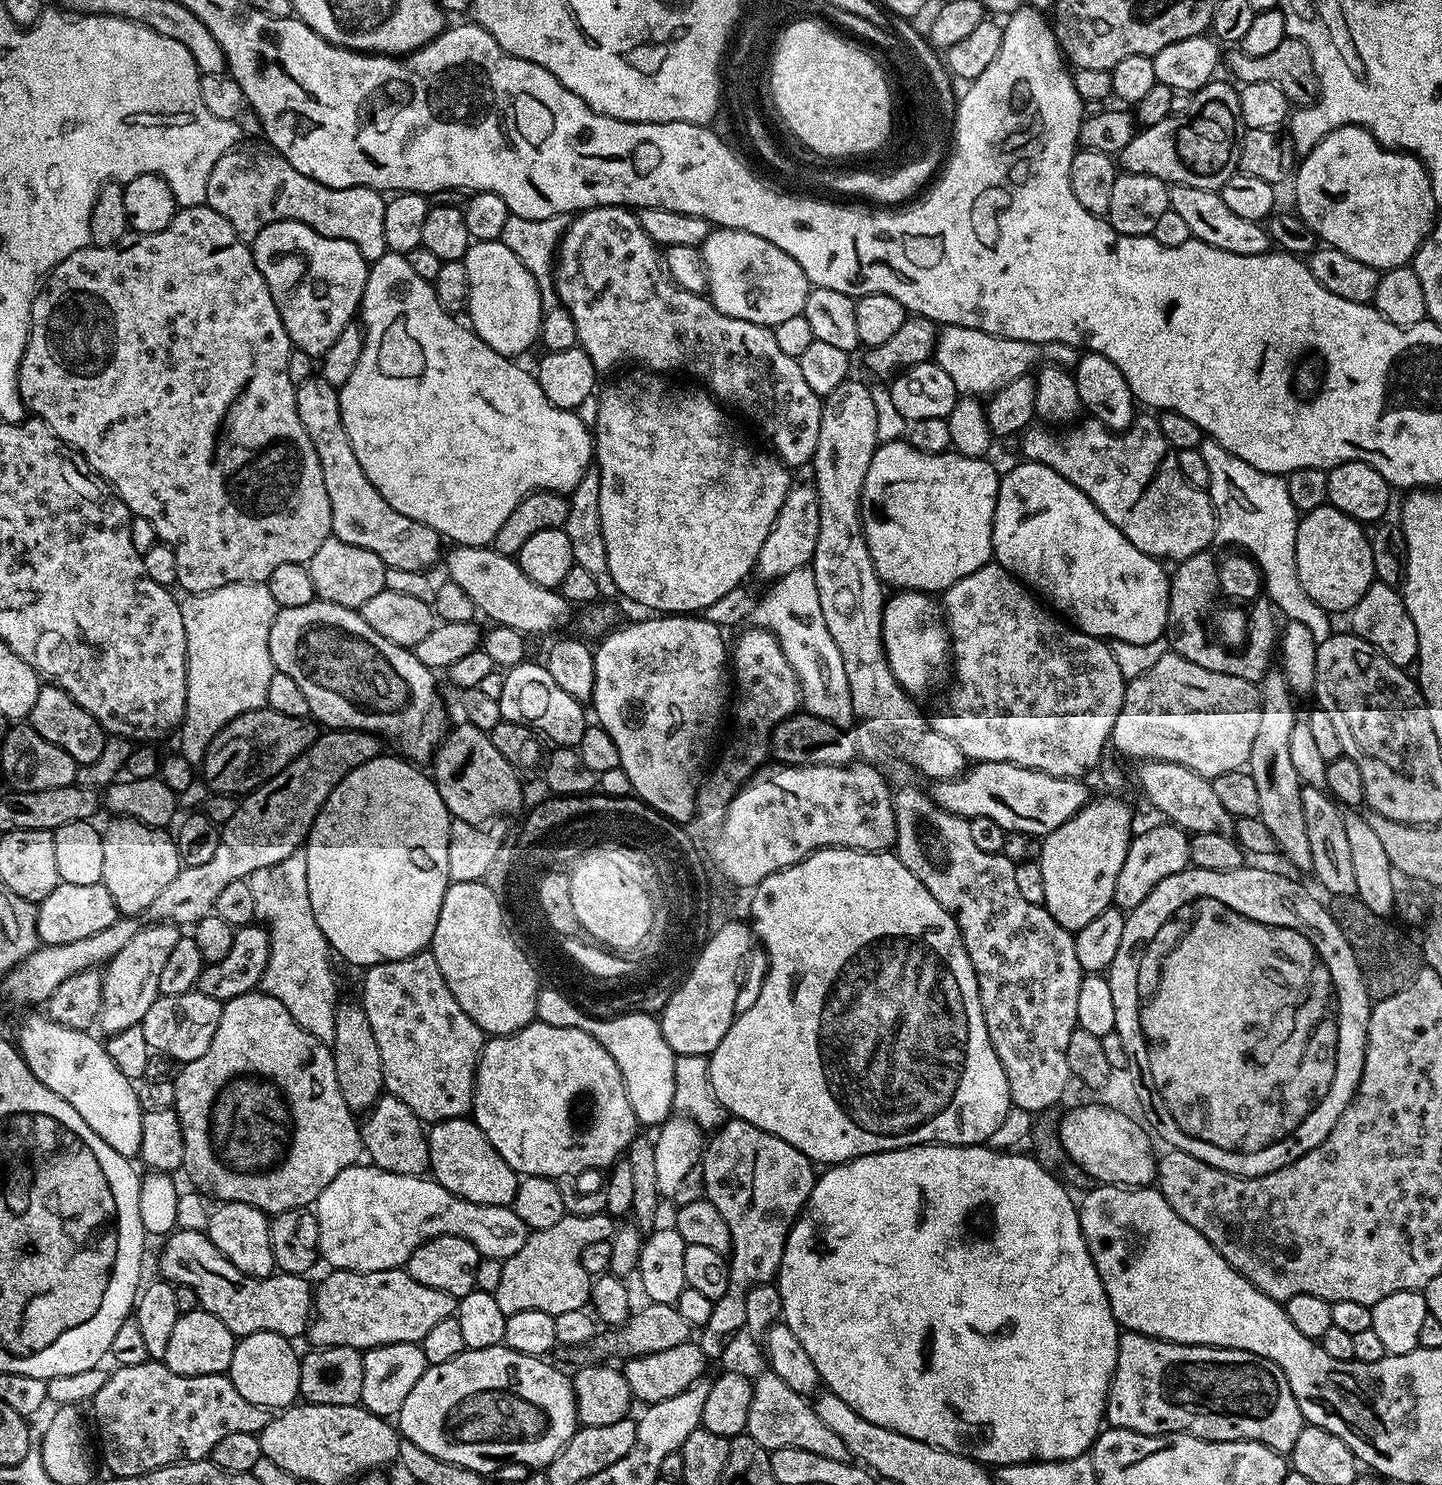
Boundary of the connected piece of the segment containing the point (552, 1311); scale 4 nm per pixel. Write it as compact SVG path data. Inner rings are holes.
M603 1211L585 1216L565 1214L560 1221L554 1223L554 1226L529 1231L522 1250L518 1250L518 1254L505 1260L502 1266L502 1279L498 1281L498 1290L494 1294L498 1307L502 1309L502 1314L509 1316L518 1314L518 1310L542 1310L542 1314L556 1317L558 1314L566 1314L569 1310L584 1308L592 1299L593 1277L589 1276L582 1266L580 1261L582 1250L586 1250L590 1242L611 1240L616 1234L617 1227L617 1221L608 1212Z

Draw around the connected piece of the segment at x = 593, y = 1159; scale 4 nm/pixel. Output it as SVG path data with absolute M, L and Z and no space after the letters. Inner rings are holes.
M539 1019L527 1024L522 1030L512 1033L511 1036L494 1036L485 1043L484 1049L480 1051L480 1064L476 1068L476 1089L472 1095L470 1116L476 1121L482 1134L486 1134L486 1138L494 1146L494 1150L498 1150L498 1154L502 1154L502 1158L521 1177L561 1178L560 1176L576 1176L579 1172L592 1172L595 1168L611 1169L612 1165L627 1153L628 1144L638 1132L638 1121L634 1110L630 1110L630 1098L626 1094L626 1086L622 1074L618 1070L618 1062L614 1062L614 1058L610 1058L607 1050L586 1030L567 1028L566 1026L550 1026Z

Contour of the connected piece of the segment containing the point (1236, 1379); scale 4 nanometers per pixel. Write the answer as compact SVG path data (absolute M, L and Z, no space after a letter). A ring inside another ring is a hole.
M1121 1331L1118 1342L1118 1362L1112 1375L1112 1385L1108 1388L1108 1405L1104 1408L1107 1423L1114 1428L1134 1430L1138 1434L1157 1436L1171 1432L1185 1432L1203 1440L1253 1440L1273 1448L1281 1454L1291 1453L1294 1442L1298 1442L1298 1434L1305 1426L1304 1415L1300 1413L1298 1402L1294 1398L1294 1390L1290 1390L1290 1382L1286 1382L1286 1374L1274 1362L1261 1356L1250 1354L1246 1350L1233 1348L1211 1348L1205 1344L1172 1344L1169 1340L1156 1340L1152 1336L1143 1336L1141 1332Z

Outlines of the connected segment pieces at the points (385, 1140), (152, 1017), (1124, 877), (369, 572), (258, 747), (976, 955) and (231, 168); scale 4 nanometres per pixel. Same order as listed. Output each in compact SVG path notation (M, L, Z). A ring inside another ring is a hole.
M381 1095L373 1108L368 1109L360 1124L360 1142L366 1156L375 1167L390 1174L424 1176L429 1171L430 1150L424 1121L398 1098Z
M193 990L186 994L160 996L146 1010L146 1018L142 1018L142 1035L152 1047L153 1053L169 1056L172 1060L180 1060L181 1065L194 1062L194 1058L202 1058L206 1050L210 1050L210 1042L214 1038L214 1030L218 1030L218 1022L224 1009L221 1001Z
M1159 822L1145 832L1137 831L1130 842L1130 850L1126 850L1126 862L1122 862L1122 871L1118 873L1118 883L1114 885L1113 905L1121 910L1131 910L1140 907L1143 900L1148 899L1150 890L1158 886L1175 872L1183 872L1190 864L1190 836L1184 829L1176 827L1171 822Z
M333 535L322 542L322 546L318 546L314 558L308 560L307 566L317 597L338 606L358 610L370 602L374 594L385 589L386 574L382 558L378 558L378 554L373 554L371 550L362 550L362 546L350 546L350 542L342 542Z
M266 706L250 710L231 720L212 739L202 761L203 783L213 793L224 792L227 796L250 793L297 760L316 741L317 735L317 721L311 718L290 718L290 714L278 714L278 710Z
M897 787L892 797L892 805L894 806L894 818L896 819L894 855L906 866L906 870L910 870L910 874L914 874L914 878L918 878L918 882L922 882L922 886L926 886L926 890L930 890L930 894L934 894L936 901L954 918L954 922L962 934L964 945L966 946L966 954L974 966L986 1030L990 1034L990 1042L994 1046L994 1054L998 1054L998 1062L1002 1062L1002 1070L1006 1074L1006 1082L1010 1086L1010 1098L1013 1105L1033 1114L1047 1108L1056 1108L1059 1105L1059 1100L1064 1096L1064 1091L1068 1088L1068 1080L1071 1081L1073 1079L1070 1066L1066 1062L1066 1046L1070 1043L1070 1034L1074 1034L1074 1030L1078 1027L1076 1023L1078 1018L1078 986L1082 979L1082 973L1078 966L1078 954L1074 950L1075 935L1069 932L1067 928L1061 926L1048 913L1048 909L1043 904L1026 902L1026 898L1022 898L1022 894L1014 882L1016 864L999 852L982 854L982 850L978 850L978 845L972 840L970 826L965 817L942 810L942 806L938 806L932 801L929 793L925 789L923 792L920 788Z
M244 142L222 154L214 170L210 170L210 182L206 182L208 207L218 210L234 226L240 240L251 242L263 228L279 220L297 220L326 238L354 242L369 262L384 256L388 251L382 222L386 200L377 189L322 186L322 182L298 174L279 150L259 143Z

